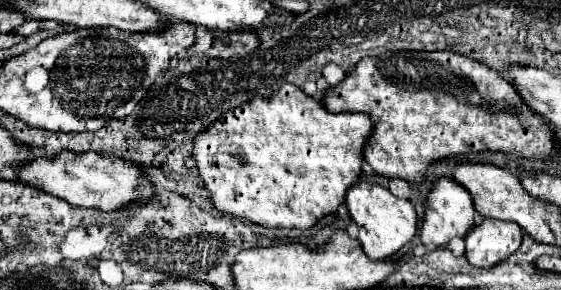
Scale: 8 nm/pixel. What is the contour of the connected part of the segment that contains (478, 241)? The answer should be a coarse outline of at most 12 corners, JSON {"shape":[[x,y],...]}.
{"shape":[[482,220],[466,240],[478,268],[514,254],[522,228]]}

